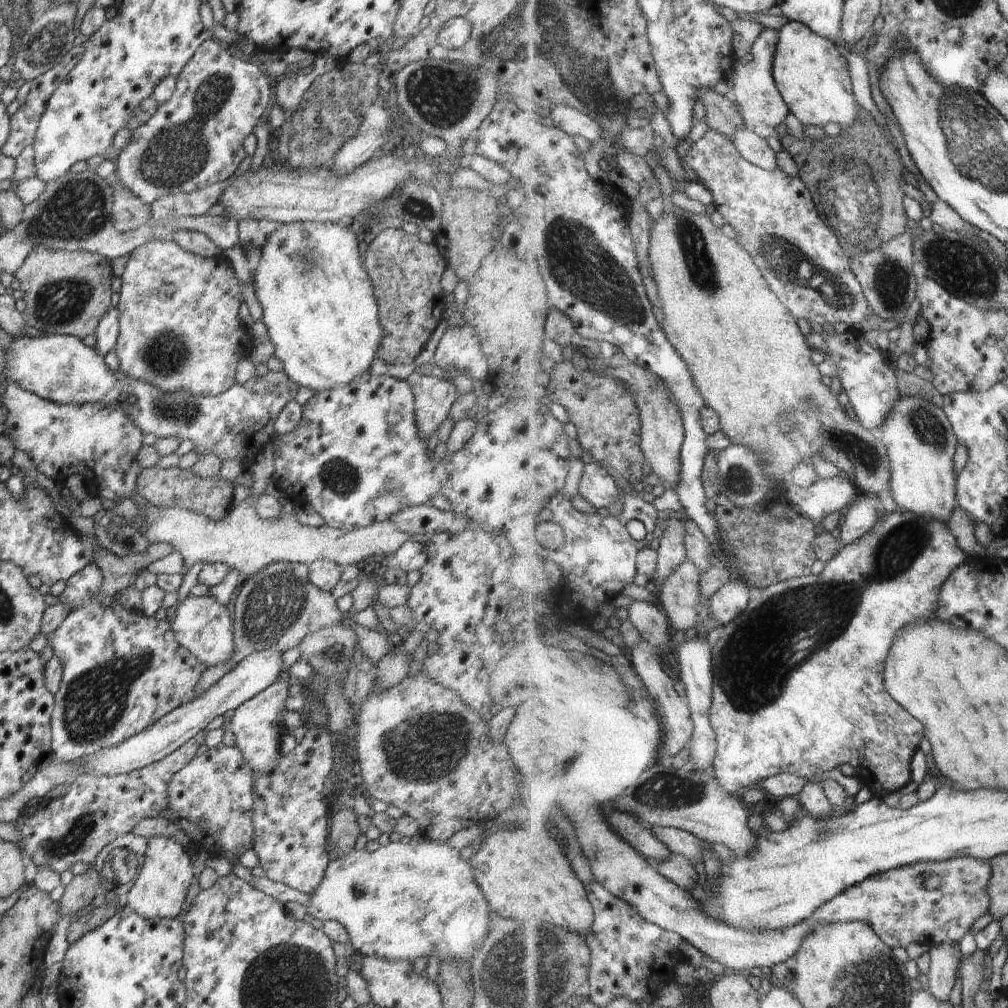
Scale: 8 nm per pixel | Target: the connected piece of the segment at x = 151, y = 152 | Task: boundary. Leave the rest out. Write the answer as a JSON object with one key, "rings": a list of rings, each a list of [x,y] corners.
{"rings":[[[216,38],[206,39],[200,45],[175,79],[172,98],[158,103],[150,119],[132,130],[130,142],[120,150],[115,162],[115,174],[120,184],[148,205],[164,195],[191,193],[230,178],[247,156],[245,138],[253,133],[273,97],[263,65],[256,59],[248,61],[232,56],[227,45]]]}

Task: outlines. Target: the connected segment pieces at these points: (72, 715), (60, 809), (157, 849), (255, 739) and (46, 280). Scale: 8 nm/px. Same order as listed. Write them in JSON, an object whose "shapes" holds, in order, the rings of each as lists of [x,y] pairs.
{"shapes":[[[[92,562],[80,570],[80,572],[74,574],[66,581],[66,588],[64,592],[58,596],[60,603],[68,606],[68,616],[64,618],[64,622],[61,622],[56,628],[52,630],[47,636],[47,642],[52,646],[53,654],[62,663],[62,680],[60,682],[60,688],[54,695],[54,712],[51,718],[51,733],[52,752],[56,754],[56,758],[62,762],[70,762],[72,760],[78,760],[78,758],[86,757],[98,750],[104,748],[110,748],[128,740],[131,736],[142,732],[142,730],[152,726],[157,720],[166,716],[169,712],[172,712],[175,708],[182,706],[183,704],[192,702],[198,694],[196,694],[196,686],[202,678],[202,672],[207,669],[193,653],[186,650],[183,646],[180,646],[179,642],[176,642],[174,631],[171,629],[170,623],[167,620],[158,621],[156,617],[147,617],[144,612],[140,610],[127,610],[118,600],[118,596],[106,596],[102,594],[102,581],[103,572],[96,566],[96,563]]],[[[202,730],[193,736],[186,744],[172,752],[162,760],[129,772],[116,776],[88,776],[80,775],[70,783],[70,791],[58,799],[47,800],[40,803],[32,816],[22,814],[14,823],[14,828],[22,836],[22,850],[26,852],[29,860],[32,860],[38,870],[50,868],[61,874],[64,870],[70,870],[74,864],[84,862],[92,865],[98,853],[116,838],[135,832],[136,826],[141,820],[159,817],[159,813],[168,808],[168,783],[170,779],[185,767],[205,746],[207,730]]],[[[154,836],[147,841],[148,848],[144,854],[144,864],[134,881],[134,886],[123,898],[124,906],[128,906],[130,910],[134,910],[146,920],[156,920],[156,918],[174,920],[182,912],[188,888],[194,878],[193,862],[183,846],[174,842],[172,838]]],[[[284,677],[281,678],[261,693],[241,704],[229,722],[236,747],[242,752],[244,760],[249,764],[254,774],[270,772],[280,758],[282,753],[280,750],[282,710],[285,709],[290,687]]],[[[38,244],[23,259],[22,266],[13,276],[19,280],[19,289],[24,292],[22,298],[26,306],[22,313],[28,326],[46,335],[70,335],[83,339],[95,334],[98,322],[110,308],[110,300],[112,300],[110,285],[113,275],[108,259],[102,258],[100,254],[92,254],[86,250],[76,250],[76,252],[52,250],[44,244]]]]}

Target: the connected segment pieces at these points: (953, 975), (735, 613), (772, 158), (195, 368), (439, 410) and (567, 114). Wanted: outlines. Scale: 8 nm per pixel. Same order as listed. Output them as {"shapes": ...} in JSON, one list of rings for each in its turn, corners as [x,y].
{"shapes":[[[[942,944],[930,948],[932,970],[928,975],[930,990],[940,999],[940,1002],[951,1002],[952,990],[961,977],[963,956],[960,946]]],[[[733,578],[728,586],[719,590],[712,599],[712,612],[722,626],[740,618],[750,606],[750,585],[744,579]]],[[[744,128],[738,130],[733,141],[739,147],[740,154],[744,155],[750,162],[755,163],[764,170],[778,168],[778,153],[768,144],[765,138],[756,134],[754,130]]],[[[172,239],[150,240],[128,255],[116,306],[119,335],[114,350],[120,360],[119,369],[162,392],[184,390],[192,396],[218,396],[226,392],[235,383],[239,358],[242,354],[253,356],[255,344],[248,342],[250,333],[239,318],[243,297],[229,260],[224,255],[202,258],[182,250]]],[[[413,371],[406,379],[412,387],[415,423],[420,438],[429,439],[446,420],[458,394],[452,379],[442,380]]],[[[558,105],[548,114],[554,119],[556,126],[569,132],[571,135],[584,136],[592,144],[600,140],[603,136],[603,130],[600,122],[596,122],[594,117],[584,114],[580,110],[568,105]]]]}

